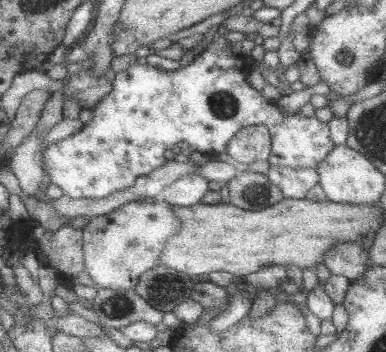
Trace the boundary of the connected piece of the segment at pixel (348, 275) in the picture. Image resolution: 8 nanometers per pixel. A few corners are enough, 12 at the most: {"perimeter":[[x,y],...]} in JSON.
{"perimeter":[[358,241],[334,243],[322,262],[331,274],[359,280],[369,254]]}

